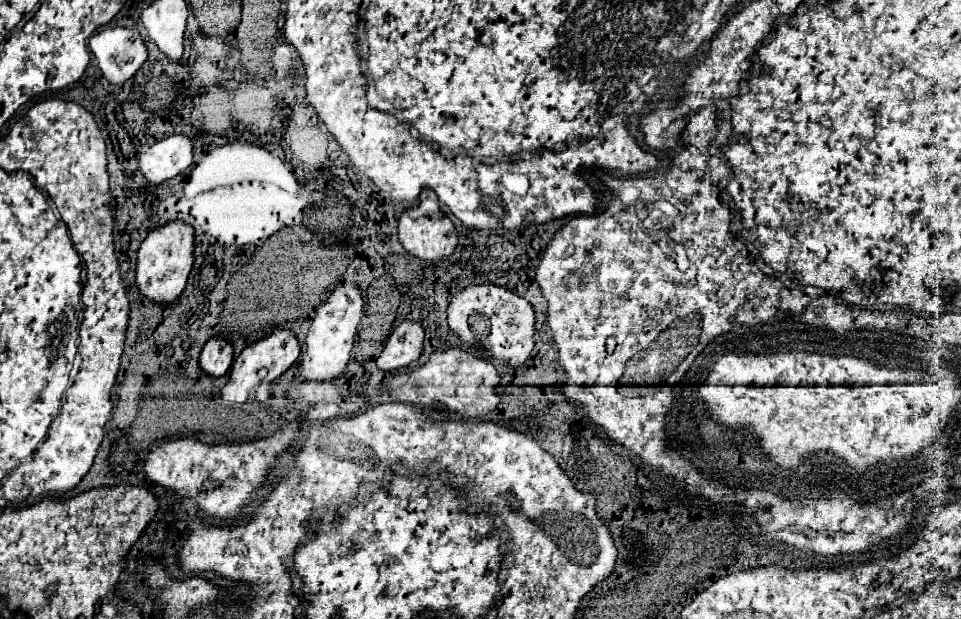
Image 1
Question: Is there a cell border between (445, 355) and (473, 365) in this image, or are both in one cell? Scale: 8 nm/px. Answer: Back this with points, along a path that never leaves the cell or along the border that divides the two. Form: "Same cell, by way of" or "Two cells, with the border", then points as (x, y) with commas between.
Same cell, by way of (459, 353)

